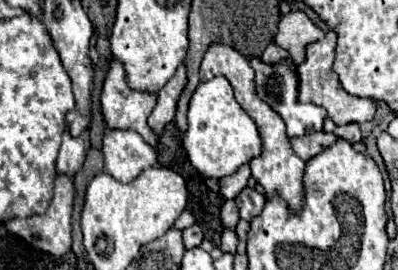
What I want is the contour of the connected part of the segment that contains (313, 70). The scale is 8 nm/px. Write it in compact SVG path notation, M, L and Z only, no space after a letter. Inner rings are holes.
M328 31L324 39L312 43L312 45L308 47L306 61L296 67L298 77L300 77L300 95L298 95L298 101L302 101L302 103L312 101L312 103L324 107L324 109L328 111L328 117L330 117L336 125L372 121L372 119L374 119L374 113L376 113L376 101L350 95L350 93L346 93L346 91L342 89L342 85L340 85L340 81L338 81L338 75L336 75L334 69L332 69L332 65L334 65L334 55L336 55L336 33L334 33L334 31Z

